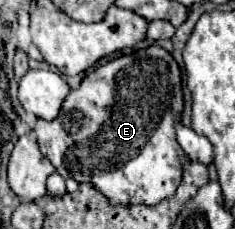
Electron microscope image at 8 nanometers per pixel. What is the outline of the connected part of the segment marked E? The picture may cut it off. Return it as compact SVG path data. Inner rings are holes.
M160 46L132 52L110 60L88 72L82 84L72 90L60 114L54 120L38 120L34 134L42 154L52 162L56 172L76 182L90 182L114 204L158 204L172 196L182 176L184 152L174 138L174 124L182 112L182 78L174 58Z

